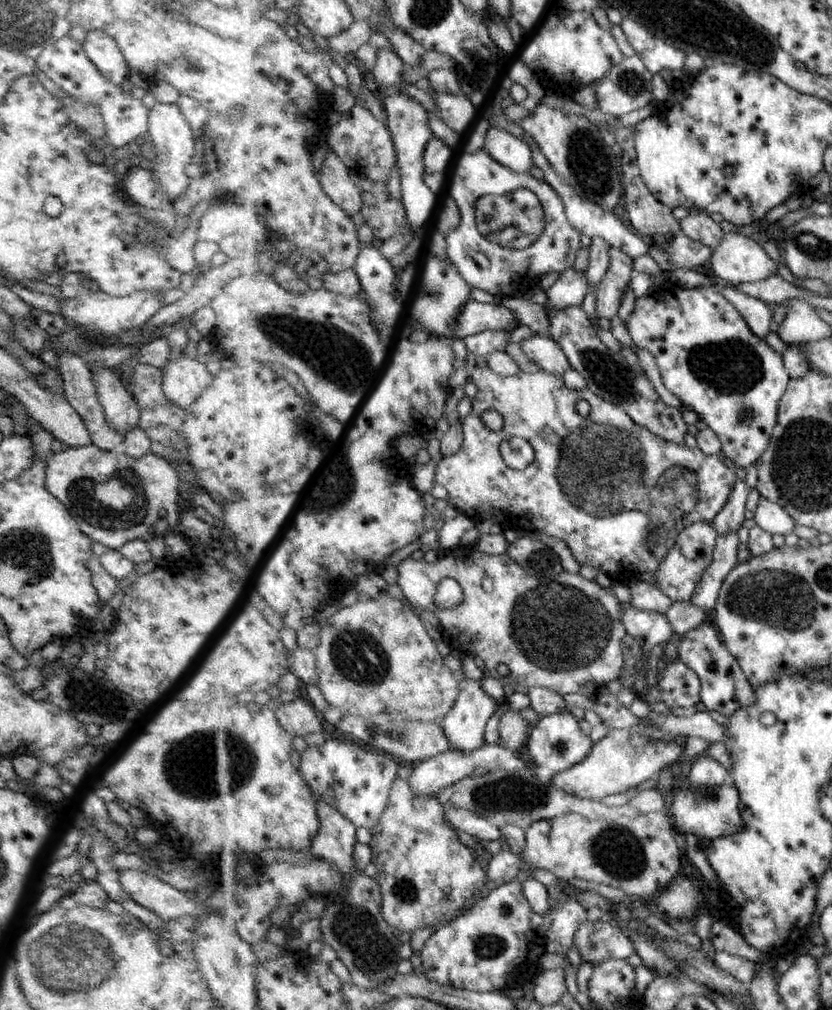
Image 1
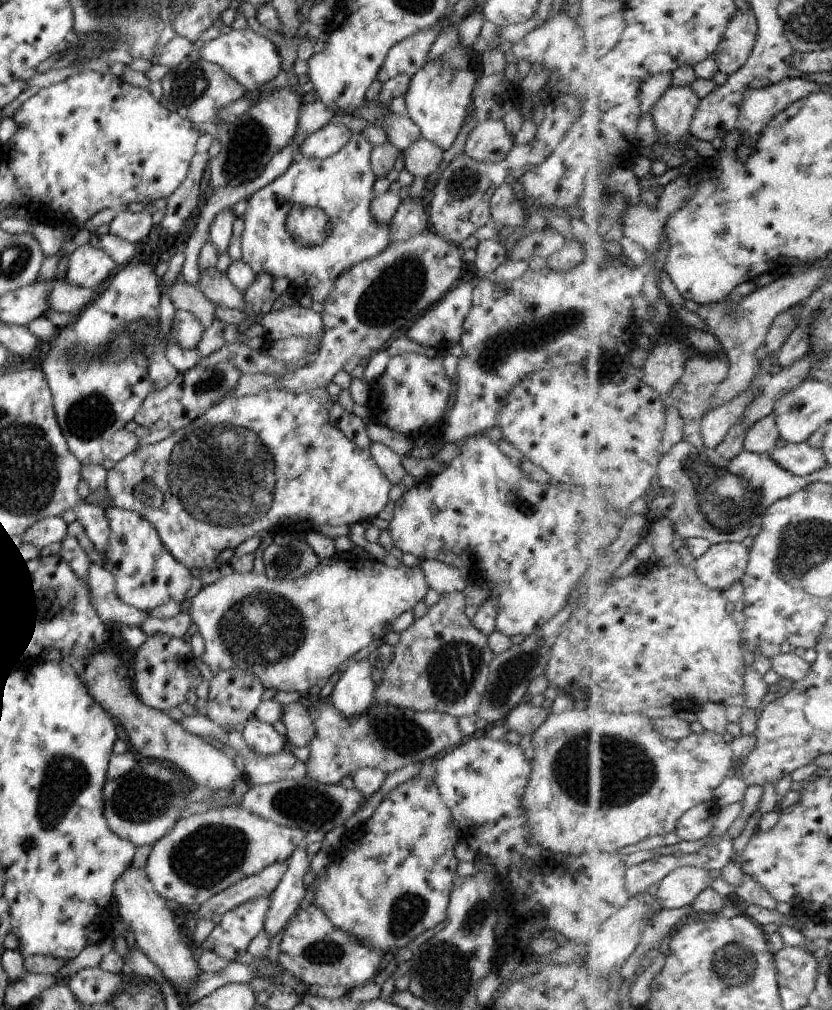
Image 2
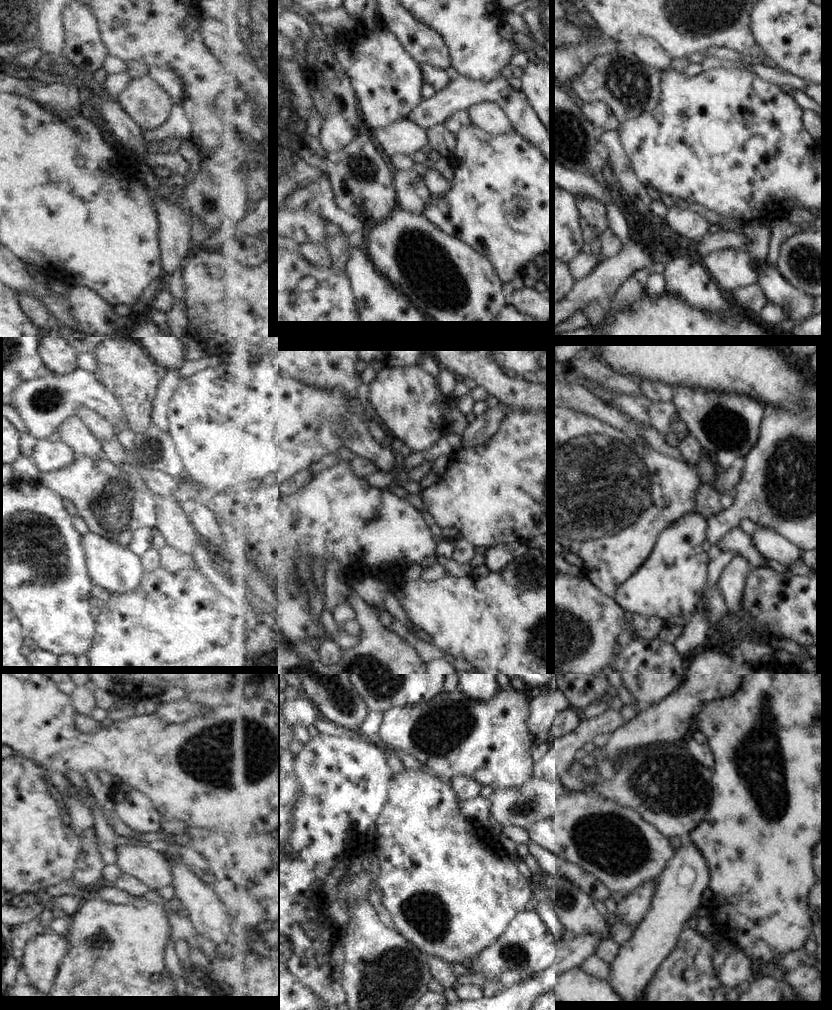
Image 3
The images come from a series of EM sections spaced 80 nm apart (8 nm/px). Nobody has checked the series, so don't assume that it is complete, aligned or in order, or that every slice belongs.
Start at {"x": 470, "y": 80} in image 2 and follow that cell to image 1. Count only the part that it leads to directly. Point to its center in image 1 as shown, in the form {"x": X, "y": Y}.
{"x": 408, "y": 120}

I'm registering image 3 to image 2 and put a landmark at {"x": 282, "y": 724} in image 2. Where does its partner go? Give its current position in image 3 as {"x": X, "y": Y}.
{"x": 551, "y": 724}

